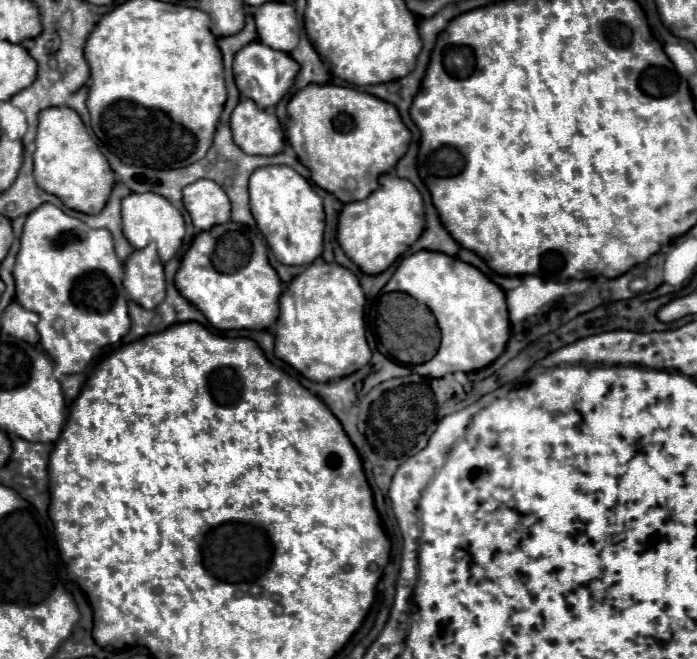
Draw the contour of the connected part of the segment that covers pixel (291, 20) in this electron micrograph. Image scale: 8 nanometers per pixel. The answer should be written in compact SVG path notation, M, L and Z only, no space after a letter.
M284 2L262 4L254 12L254 20L262 44L282 52L292 52L298 46L300 22L296 10L290 4Z

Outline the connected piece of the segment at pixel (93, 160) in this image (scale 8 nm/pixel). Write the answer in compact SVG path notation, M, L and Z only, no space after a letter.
M46 108L40 112L34 152L34 180L36 184L58 196L64 206L84 214L98 214L114 186L114 172L90 138L84 122L72 108Z

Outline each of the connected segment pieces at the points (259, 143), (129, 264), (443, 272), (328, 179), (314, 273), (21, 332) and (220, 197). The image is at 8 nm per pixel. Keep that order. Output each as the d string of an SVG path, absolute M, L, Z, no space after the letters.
M244 98L230 116L234 142L246 154L274 156L284 148L284 132L276 114L260 110L252 100Z
M154 244L134 250L124 262L124 288L128 296L146 310L156 308L164 300L164 268Z
M420 250L400 260L394 276L382 292L406 292L418 302L426 304L436 316L442 332L438 354L412 370L424 378L442 378L452 372L472 372L492 364L506 348L510 336L510 320L504 300L504 290L488 280L478 268L462 262L460 258L442 252Z
M308 84L296 92L287 105L287 120L286 140L310 170L312 182L344 204L370 196L378 176L396 166L412 138L394 104L336 84Z
M322 260L310 264L280 296L276 356L312 382L328 382L360 370L372 358L364 334L364 304L360 282L348 268Z
M16 300L2 314L2 330L8 336L26 340L28 344L36 344L40 340L36 332L36 324L38 324L38 314L22 308Z
M196 180L184 190L184 206L196 230L210 230L230 220L230 200L212 180Z

